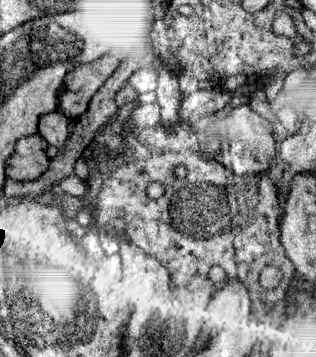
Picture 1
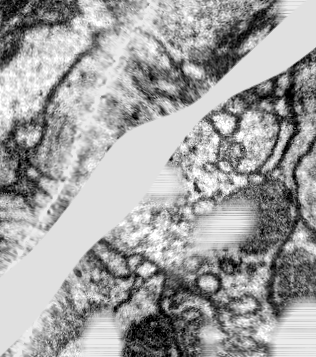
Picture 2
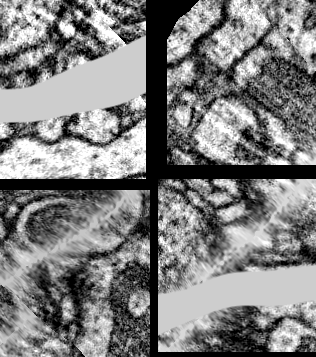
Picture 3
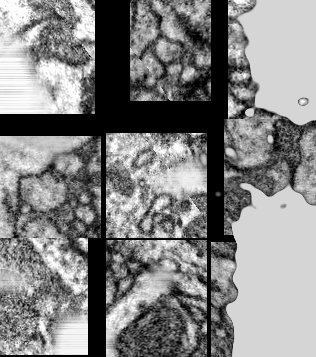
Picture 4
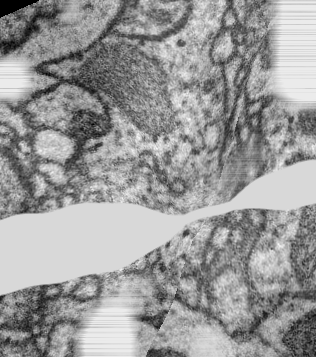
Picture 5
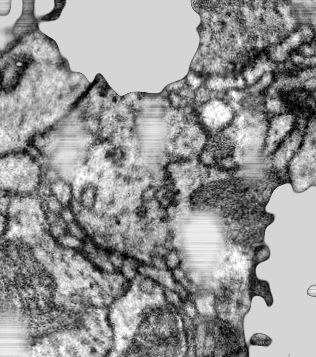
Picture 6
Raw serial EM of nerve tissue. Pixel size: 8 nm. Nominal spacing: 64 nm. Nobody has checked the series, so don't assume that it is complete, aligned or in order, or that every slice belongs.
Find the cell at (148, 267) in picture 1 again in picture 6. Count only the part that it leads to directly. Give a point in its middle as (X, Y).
(152, 342)

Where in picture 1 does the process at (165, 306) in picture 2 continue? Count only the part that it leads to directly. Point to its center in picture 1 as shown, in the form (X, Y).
(231, 302)

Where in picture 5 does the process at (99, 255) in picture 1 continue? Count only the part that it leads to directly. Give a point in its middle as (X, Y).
(250, 172)

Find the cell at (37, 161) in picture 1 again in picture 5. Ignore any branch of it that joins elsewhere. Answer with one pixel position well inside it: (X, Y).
(230, 298)

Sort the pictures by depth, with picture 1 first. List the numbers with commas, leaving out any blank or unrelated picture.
1, 3, 4, 5, 6, 2

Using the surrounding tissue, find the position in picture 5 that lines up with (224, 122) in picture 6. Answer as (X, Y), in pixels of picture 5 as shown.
(57, 136)

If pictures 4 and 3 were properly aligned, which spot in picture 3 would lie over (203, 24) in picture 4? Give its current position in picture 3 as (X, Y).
(198, 244)

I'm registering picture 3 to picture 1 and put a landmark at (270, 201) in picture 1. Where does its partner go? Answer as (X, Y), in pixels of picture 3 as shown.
(254, 63)

